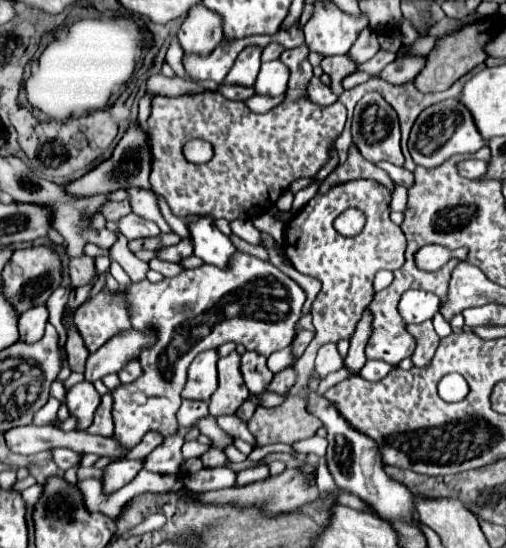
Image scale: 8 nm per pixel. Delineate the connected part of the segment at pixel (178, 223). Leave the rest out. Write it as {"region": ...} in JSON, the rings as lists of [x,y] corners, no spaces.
{"region":[[[154,193],[154,195],[156,195],[156,199],[158,199],[158,207],[160,207],[160,211],[162,211],[162,217],[168,221],[168,225],[174,229],[174,233],[176,233],[180,239],[188,239],[188,229],[186,229],[184,219],[174,217],[172,211],[170,211],[170,207],[168,207],[168,203],[166,203],[158,193]]]}

